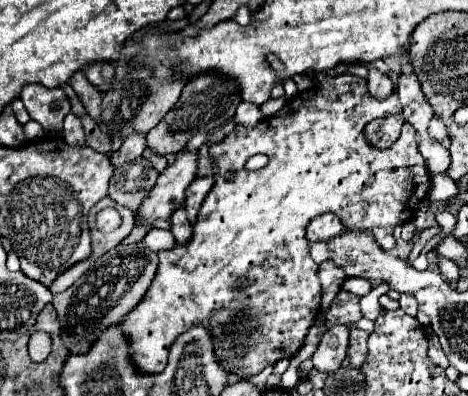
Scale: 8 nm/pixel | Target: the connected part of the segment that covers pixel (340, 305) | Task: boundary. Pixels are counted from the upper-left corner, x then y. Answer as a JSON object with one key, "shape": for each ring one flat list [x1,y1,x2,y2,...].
{"shape":[[340,290,338,296,332,300,332,306,330,306,330,312,326,314,326,326,332,328,332,326,338,326,338,324,352,324,356,320,362,318,362,312,360,312,360,298,354,296,352,292,346,292,346,290]]}

